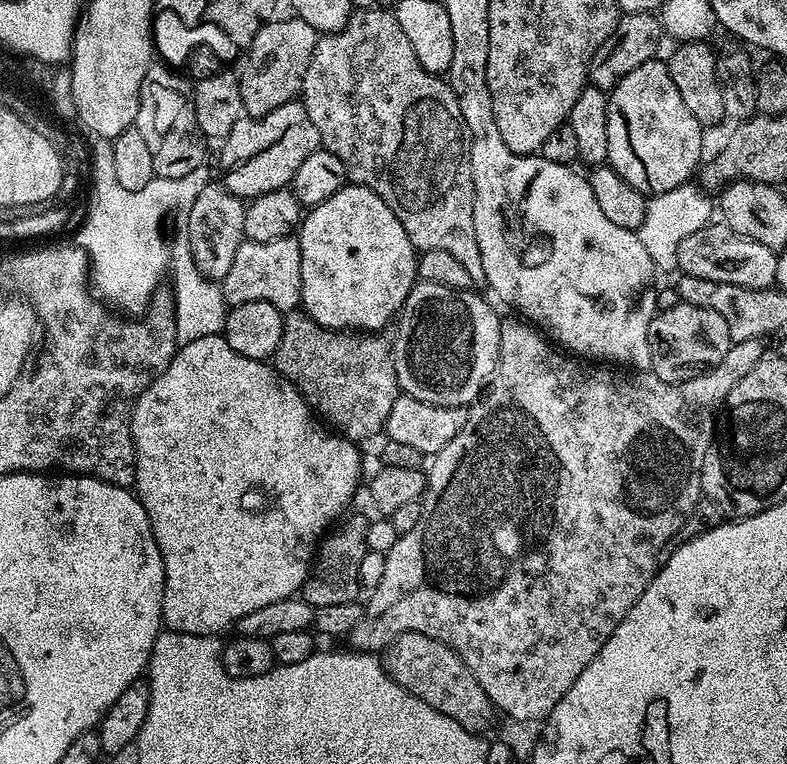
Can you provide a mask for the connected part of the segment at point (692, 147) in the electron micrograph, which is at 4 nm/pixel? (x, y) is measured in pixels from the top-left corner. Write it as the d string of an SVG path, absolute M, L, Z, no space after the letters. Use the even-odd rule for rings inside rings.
M653 58L630 70L630 74L622 77L608 92L607 163L622 179L630 182L634 190L643 192L645 197L661 196L663 192L674 190L693 179L692 171L699 166L700 151L704 148L704 132L698 118L686 110L686 102L682 102L682 94L678 94L678 86L674 86L674 78L670 78L670 70L663 59Z

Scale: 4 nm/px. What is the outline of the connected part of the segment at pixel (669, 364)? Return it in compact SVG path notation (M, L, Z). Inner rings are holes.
M676 302L673 308L661 307L652 317L648 345L651 375L667 384L682 384L722 362L722 358L726 358L732 349L733 342L722 314L714 314L714 310L702 310L702 306Z

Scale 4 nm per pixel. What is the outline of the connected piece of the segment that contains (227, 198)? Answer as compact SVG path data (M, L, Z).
M210 182L203 188L192 200L191 204L187 207L186 212L186 234L188 236L188 251L194 258L195 265L198 270L201 270L204 277L209 277L214 281L222 282L230 272L231 263L234 262L234 257L238 252L238 246L244 241L244 228L245 228L245 205L243 201L223 188L216 182Z

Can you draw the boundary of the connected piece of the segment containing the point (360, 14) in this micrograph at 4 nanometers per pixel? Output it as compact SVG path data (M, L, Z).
M379 6L361 8L353 11L344 28L321 35L310 66L306 66L302 103L310 114L310 122L318 126L321 145L342 158L347 179L365 184L394 210L413 246L420 252L447 250L466 266L473 285L483 285L482 254L474 234L474 186L464 120L447 79L428 72L418 62L406 34L402 34L402 26L398 26L395 11L387 12Z

